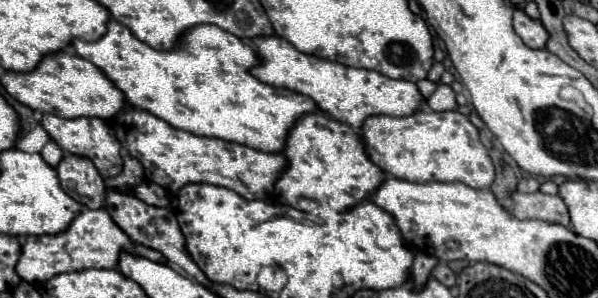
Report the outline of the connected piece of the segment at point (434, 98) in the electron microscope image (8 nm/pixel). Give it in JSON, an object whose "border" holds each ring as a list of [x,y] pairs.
{"border":[[[439,83],[435,93],[427,99],[427,105],[433,109],[433,111],[451,111],[451,109],[457,109],[457,103],[455,103],[455,93],[449,85],[443,85]]]}

